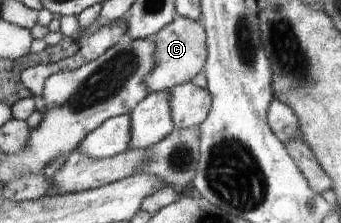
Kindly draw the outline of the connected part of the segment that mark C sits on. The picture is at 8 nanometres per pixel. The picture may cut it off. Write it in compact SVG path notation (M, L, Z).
M176 17L159 33L148 37L155 43L155 67L145 77L145 87L152 92L168 91L177 85L191 82L193 78L204 71L207 59L206 31L202 23L185 17Z

